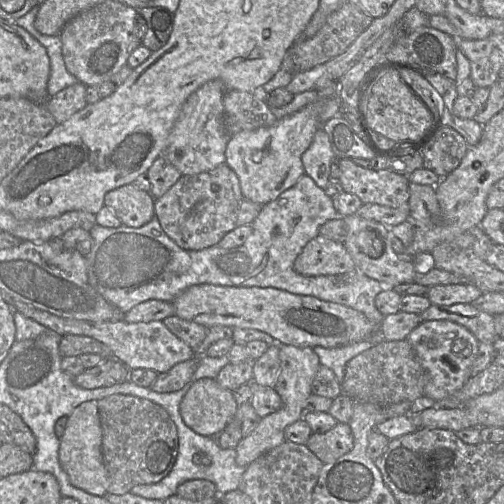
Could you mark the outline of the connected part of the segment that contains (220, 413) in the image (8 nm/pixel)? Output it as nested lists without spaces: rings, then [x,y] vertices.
[[[215,379],[194,382],[181,400],[179,411],[184,423],[197,434],[215,437],[235,418],[238,409],[232,391],[222,388]]]

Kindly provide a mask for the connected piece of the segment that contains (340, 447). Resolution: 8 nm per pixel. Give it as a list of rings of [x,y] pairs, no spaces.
[[[337,423],[325,433],[311,433],[307,448],[324,464],[331,463],[353,449],[353,435],[348,424]]]

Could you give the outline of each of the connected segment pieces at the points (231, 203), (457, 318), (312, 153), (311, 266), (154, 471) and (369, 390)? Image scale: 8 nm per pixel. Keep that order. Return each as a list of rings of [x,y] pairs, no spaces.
[[[225,163],[217,168],[196,175],[184,175],[160,198],[155,199],[155,217],[163,231],[179,247],[185,250],[202,250],[216,246],[224,235],[235,228],[251,225],[258,216],[261,207],[248,200],[241,191],[235,172]]]
[[[431,304],[420,314],[421,321],[448,320],[467,328],[480,343],[499,344],[495,316],[476,309],[472,304]]]
[[[320,127],[301,156],[304,174],[309,176],[318,187],[324,189],[329,182],[329,168],[335,157],[329,138]]]
[[[318,234],[305,245],[293,268],[303,276],[337,276],[354,272],[355,262],[343,242]]]
[[[113,394],[97,401],[102,428],[102,456],[107,471],[107,493],[123,495],[141,484],[161,481],[178,454],[177,427],[159,404],[132,395]]]
[[[382,339],[347,363],[341,392],[354,402],[389,406],[424,396],[425,385],[426,373],[408,340]]]

